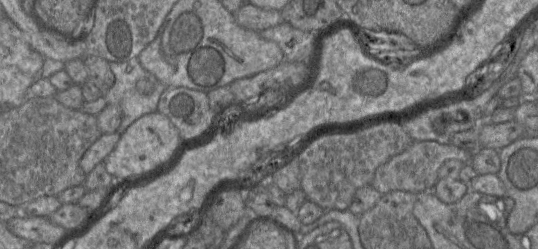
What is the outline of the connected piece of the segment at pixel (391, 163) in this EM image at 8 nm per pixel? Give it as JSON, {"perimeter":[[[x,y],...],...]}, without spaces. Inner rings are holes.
{"perimeter":[[[413,141],[402,153],[393,156],[377,168],[370,185],[382,195],[394,190],[412,193],[433,191],[439,179],[439,169],[447,160],[456,159],[465,164],[471,162],[472,156],[472,152],[452,144],[441,144],[436,141]]]}

